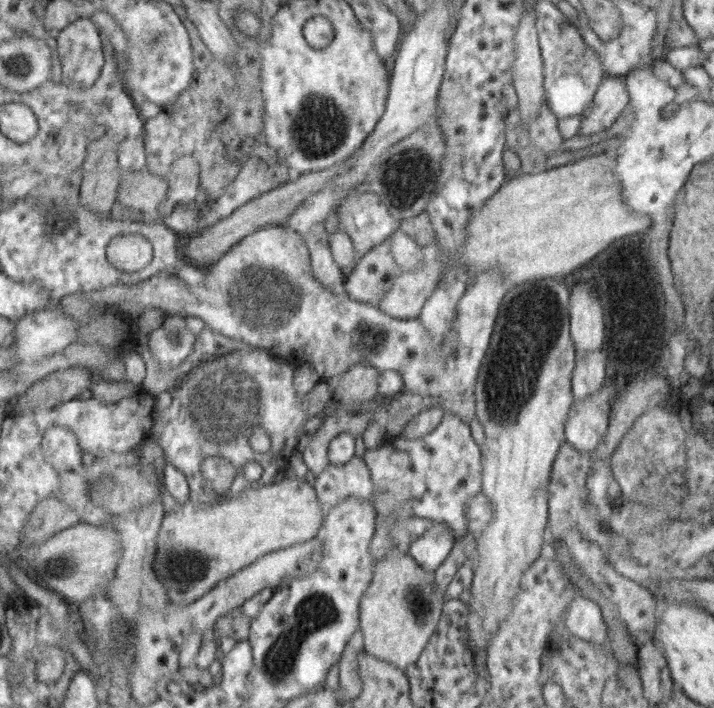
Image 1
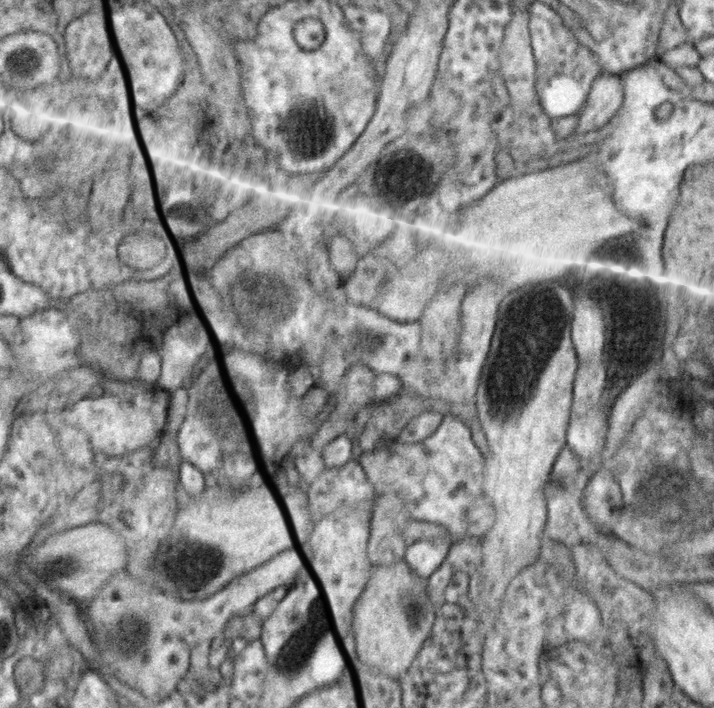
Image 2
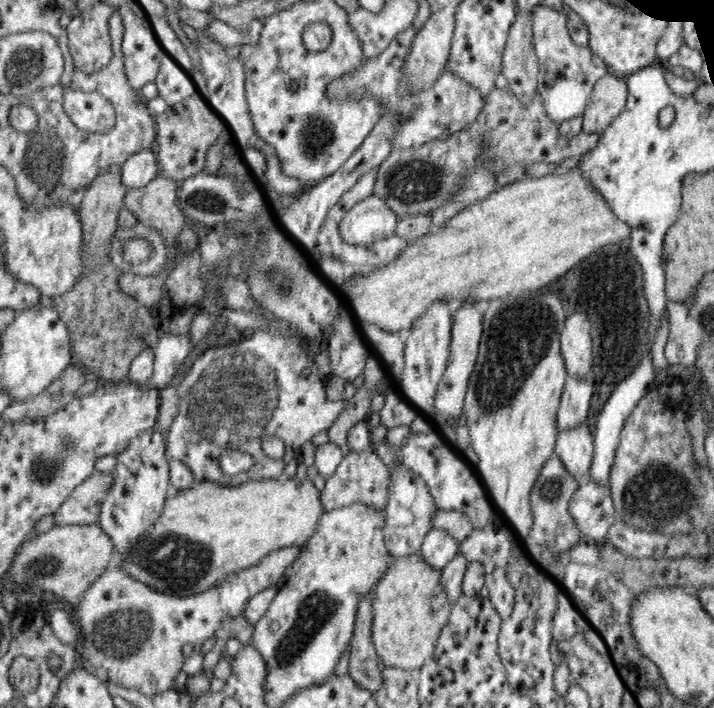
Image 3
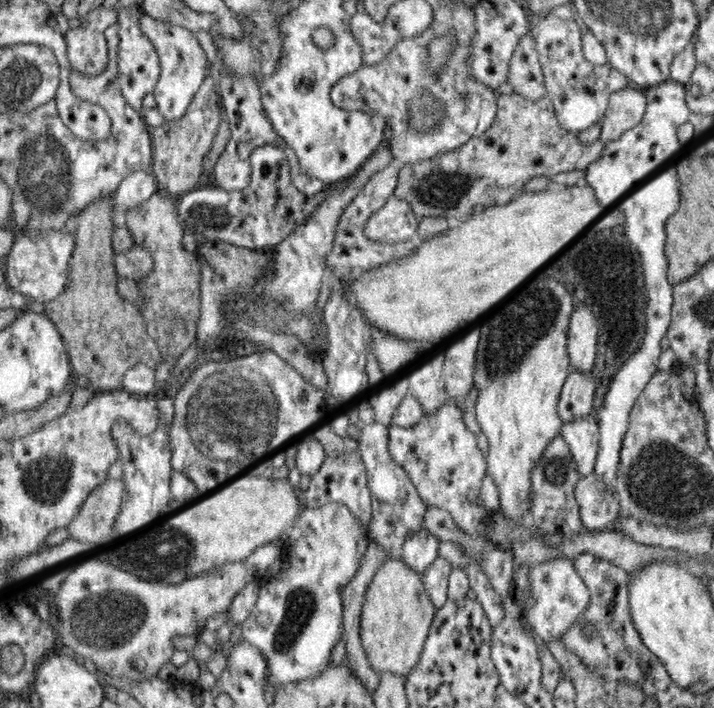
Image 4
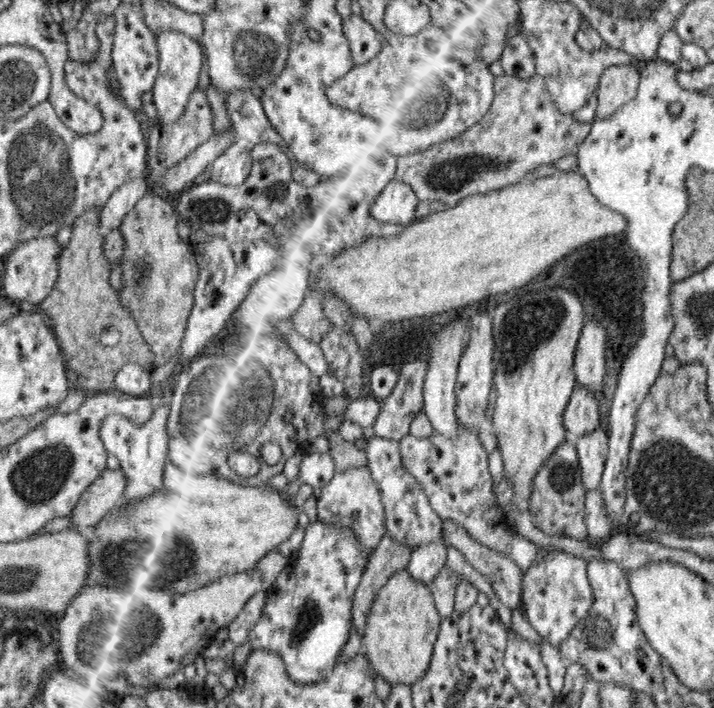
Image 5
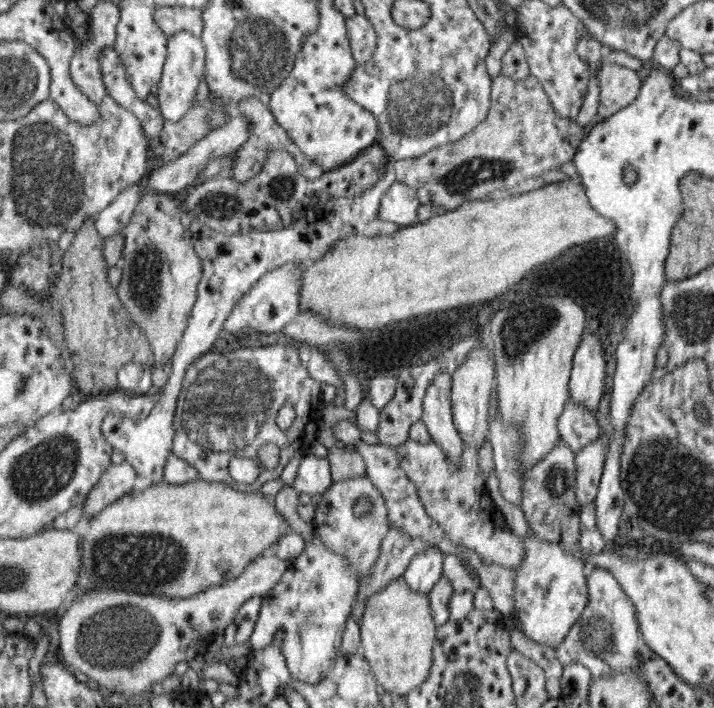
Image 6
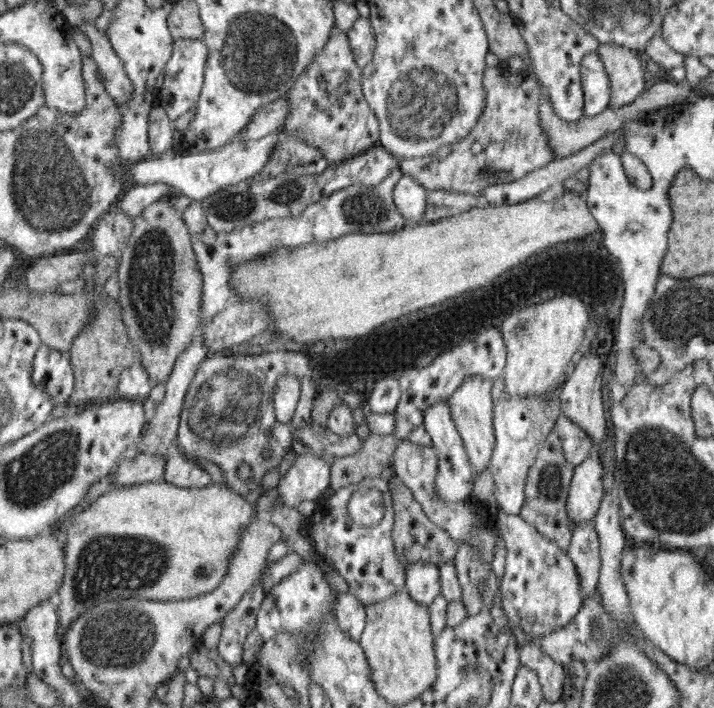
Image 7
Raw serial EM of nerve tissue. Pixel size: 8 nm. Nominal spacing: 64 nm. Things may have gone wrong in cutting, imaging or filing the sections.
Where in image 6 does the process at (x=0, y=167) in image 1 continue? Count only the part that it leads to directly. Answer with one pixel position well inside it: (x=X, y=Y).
(x=50, y=174)

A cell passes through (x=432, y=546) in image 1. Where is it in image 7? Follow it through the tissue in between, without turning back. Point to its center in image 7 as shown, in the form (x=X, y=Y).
(x=423, y=579)

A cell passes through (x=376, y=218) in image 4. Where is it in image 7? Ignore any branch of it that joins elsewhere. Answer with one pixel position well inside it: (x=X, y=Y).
(x=410, y=197)

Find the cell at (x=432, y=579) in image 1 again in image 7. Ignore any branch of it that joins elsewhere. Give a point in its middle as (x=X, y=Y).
(x=398, y=637)

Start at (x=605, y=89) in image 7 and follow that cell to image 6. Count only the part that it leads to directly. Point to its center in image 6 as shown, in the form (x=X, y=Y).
(x=591, y=50)

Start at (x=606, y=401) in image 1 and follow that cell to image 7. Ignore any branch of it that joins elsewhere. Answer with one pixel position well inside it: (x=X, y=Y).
(x=585, y=498)

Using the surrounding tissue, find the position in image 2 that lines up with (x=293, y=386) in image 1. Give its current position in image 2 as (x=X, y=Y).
(x=285, y=391)

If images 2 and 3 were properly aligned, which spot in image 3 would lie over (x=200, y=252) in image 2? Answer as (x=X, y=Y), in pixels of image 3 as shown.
(x=216, y=240)

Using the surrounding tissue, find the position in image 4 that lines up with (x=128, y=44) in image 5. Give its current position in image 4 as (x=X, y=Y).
(x=133, y=45)

